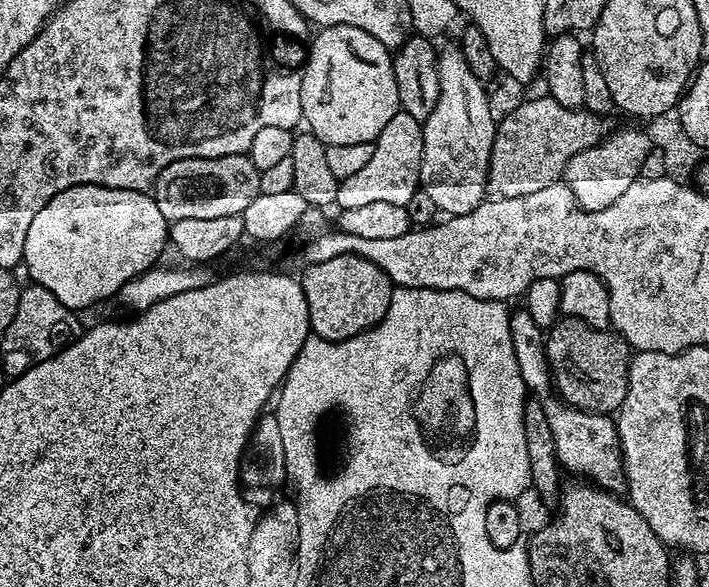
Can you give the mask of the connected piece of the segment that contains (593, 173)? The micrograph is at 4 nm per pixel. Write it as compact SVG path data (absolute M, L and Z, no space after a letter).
M613 131L598 146L590 146L590 150L582 150L582 154L574 154L568 165L564 167L563 183L574 194L578 206L585 212L606 210L618 197L627 190L635 180L640 179L642 162L646 162L646 154L653 151L654 144L644 132Z

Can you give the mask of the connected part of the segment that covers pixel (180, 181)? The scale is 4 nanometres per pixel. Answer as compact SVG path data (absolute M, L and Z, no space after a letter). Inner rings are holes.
M247 154L222 158L186 158L170 162L154 185L158 210L169 220L243 216L246 206L260 195L260 174Z

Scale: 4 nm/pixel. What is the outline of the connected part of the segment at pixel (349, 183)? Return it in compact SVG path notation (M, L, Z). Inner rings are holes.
M403 110L396 112L374 141L374 154L370 154L370 162L366 162L358 174L350 174L350 178L337 183L335 207L355 210L357 206L367 206L373 202L390 202L394 206L411 205L414 194L420 188L423 141L424 126L421 120Z

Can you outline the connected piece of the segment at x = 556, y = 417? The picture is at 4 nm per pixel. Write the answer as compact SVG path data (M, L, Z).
M563 399L543 401L546 422L550 422L550 434L554 434L556 458L561 469L577 472L577 477L591 482L605 492L620 494L625 491L624 454L620 448L620 434L616 421L602 412L586 412L565 404Z

